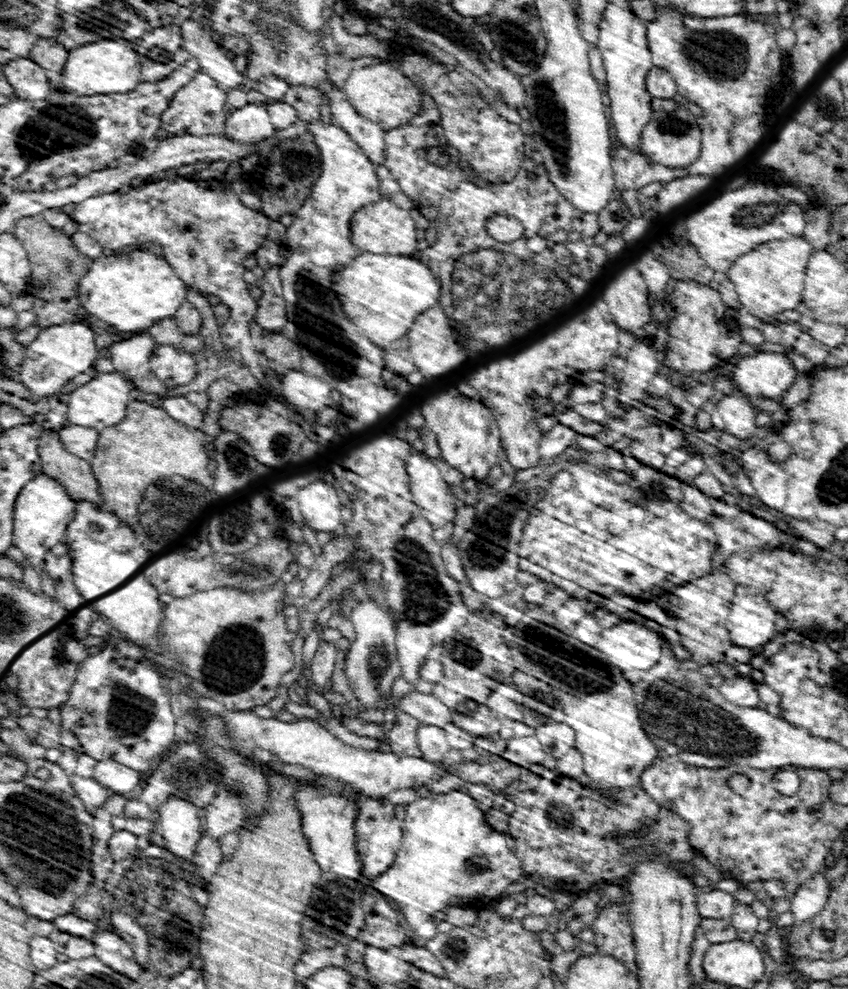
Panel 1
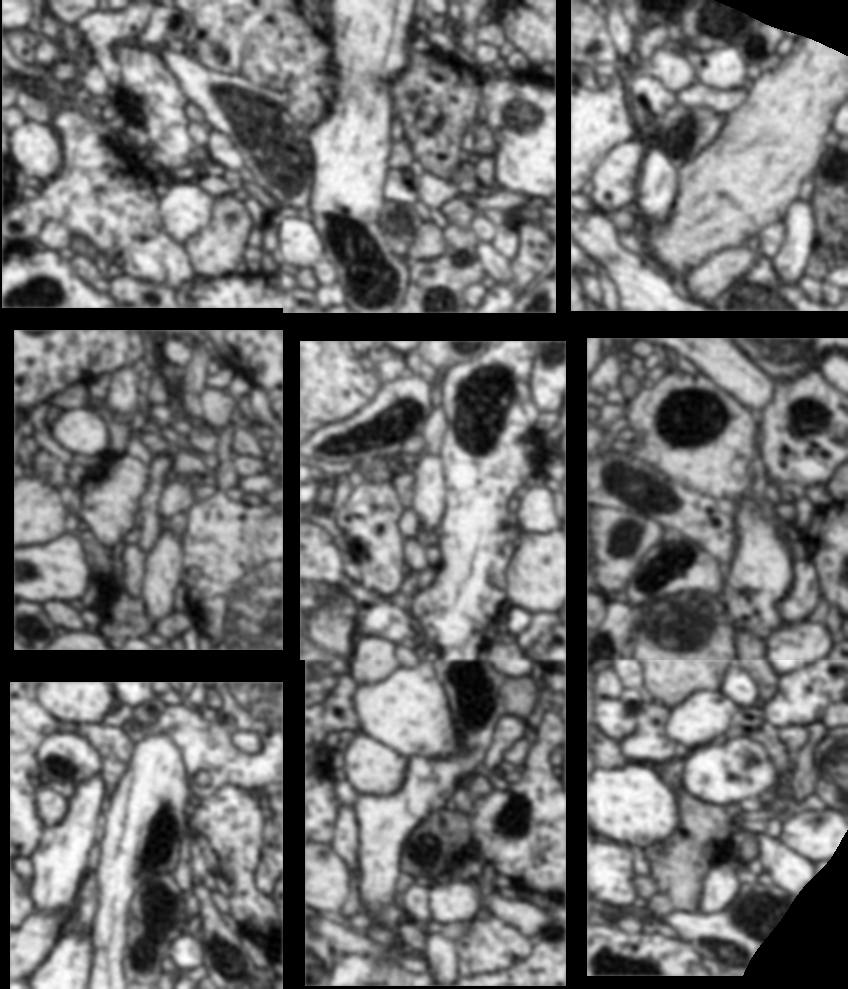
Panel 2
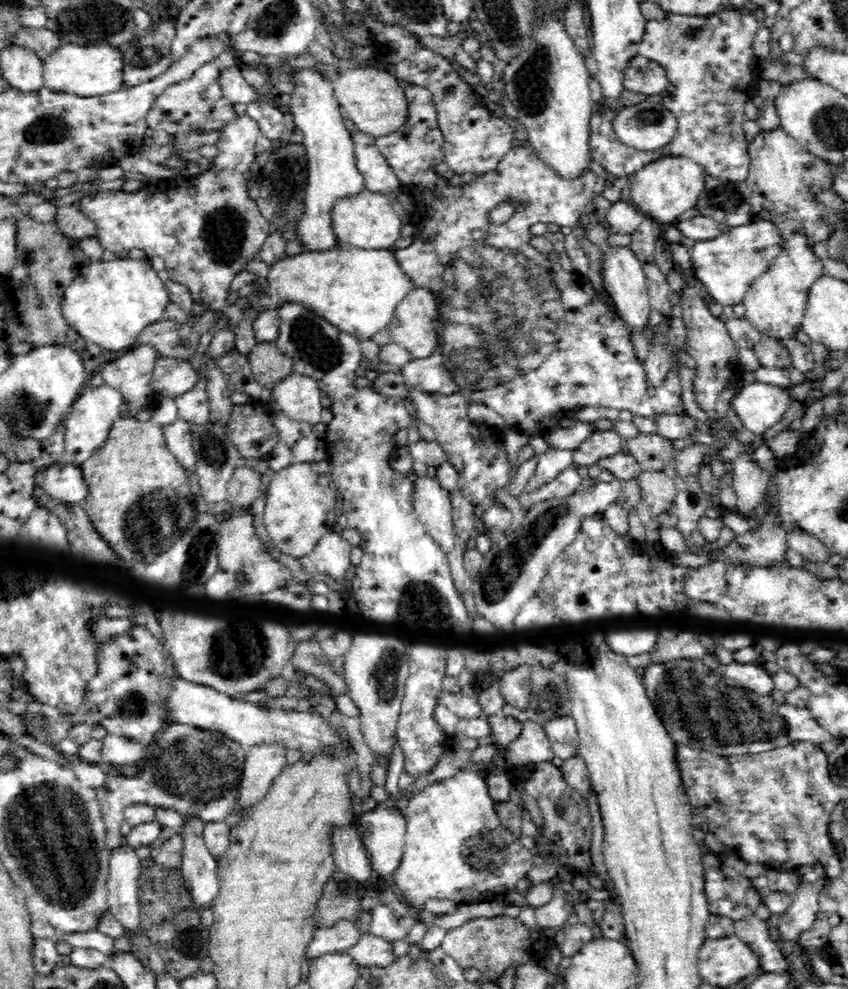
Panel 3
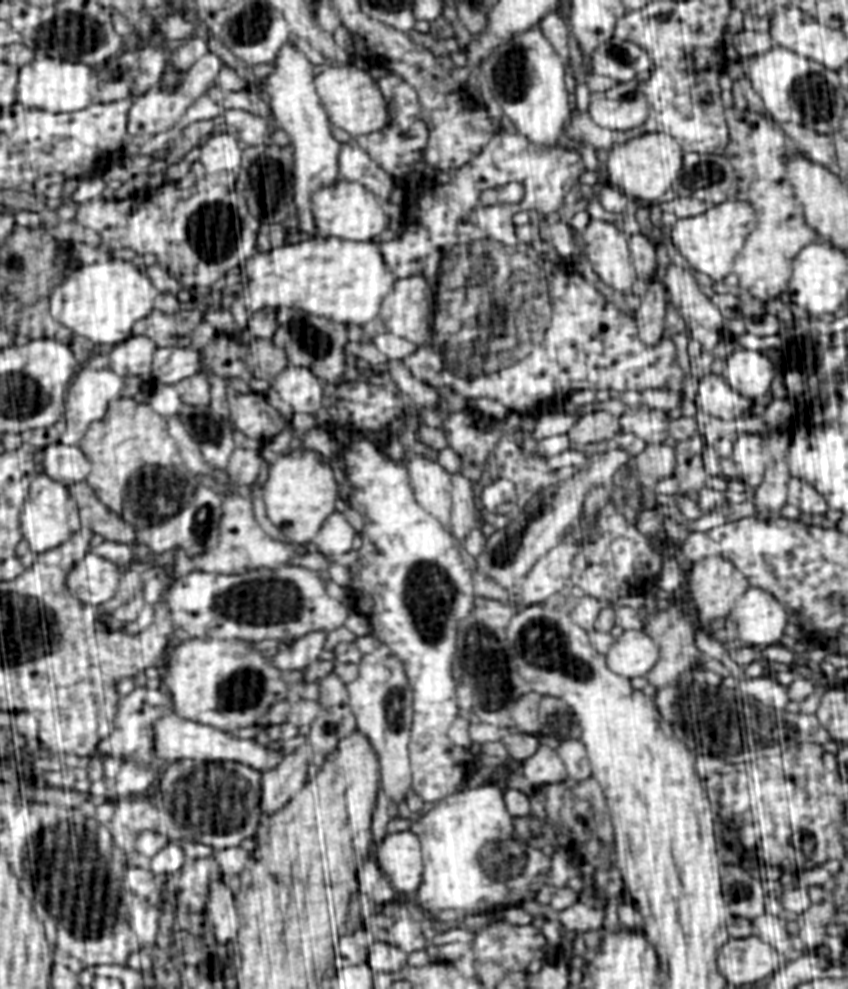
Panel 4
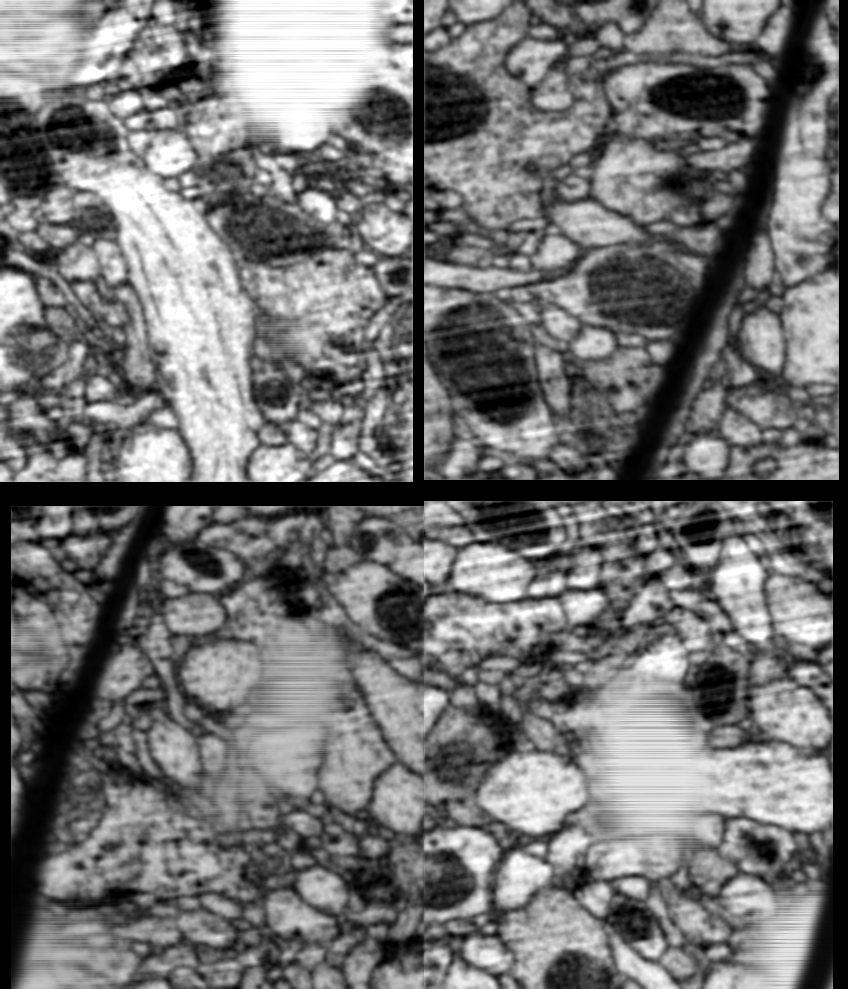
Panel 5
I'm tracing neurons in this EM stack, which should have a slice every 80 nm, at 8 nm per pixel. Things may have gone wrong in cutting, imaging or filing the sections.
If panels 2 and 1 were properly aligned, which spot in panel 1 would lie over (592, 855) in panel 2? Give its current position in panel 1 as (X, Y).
(138, 228)

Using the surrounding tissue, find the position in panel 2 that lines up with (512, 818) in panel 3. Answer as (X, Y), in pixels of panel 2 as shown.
(481, 133)

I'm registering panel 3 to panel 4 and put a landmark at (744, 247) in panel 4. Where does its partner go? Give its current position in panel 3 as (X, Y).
(755, 275)

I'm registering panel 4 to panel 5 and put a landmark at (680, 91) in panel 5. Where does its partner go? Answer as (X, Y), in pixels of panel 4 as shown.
(243, 599)

